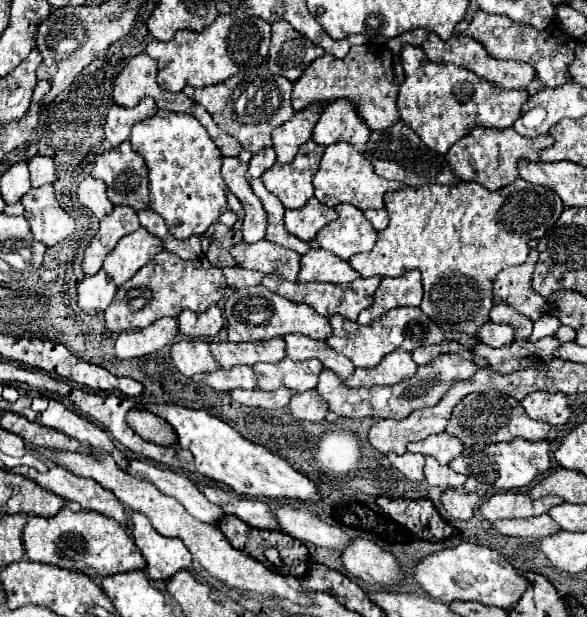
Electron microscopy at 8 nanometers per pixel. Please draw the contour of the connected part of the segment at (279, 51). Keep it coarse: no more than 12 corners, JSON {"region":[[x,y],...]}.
{"region":[[288,22],[272,24],[268,68],[296,82],[324,50]]}

